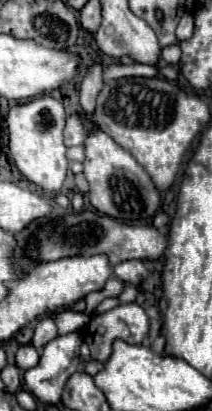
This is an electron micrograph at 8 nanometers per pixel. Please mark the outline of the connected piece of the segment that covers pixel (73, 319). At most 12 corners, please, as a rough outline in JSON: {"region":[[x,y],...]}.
{"region":[[59,313],[59,335],[79,331],[91,321],[85,313]]}

